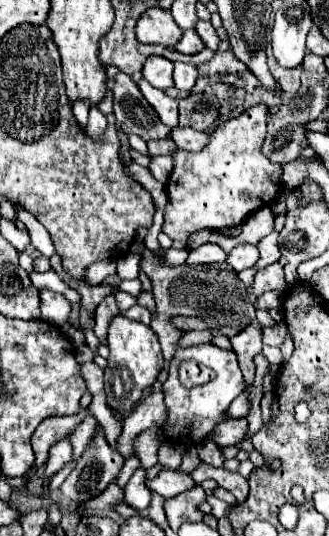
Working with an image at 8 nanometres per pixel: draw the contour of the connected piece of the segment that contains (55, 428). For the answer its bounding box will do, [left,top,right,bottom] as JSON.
[26,409,86,479]

